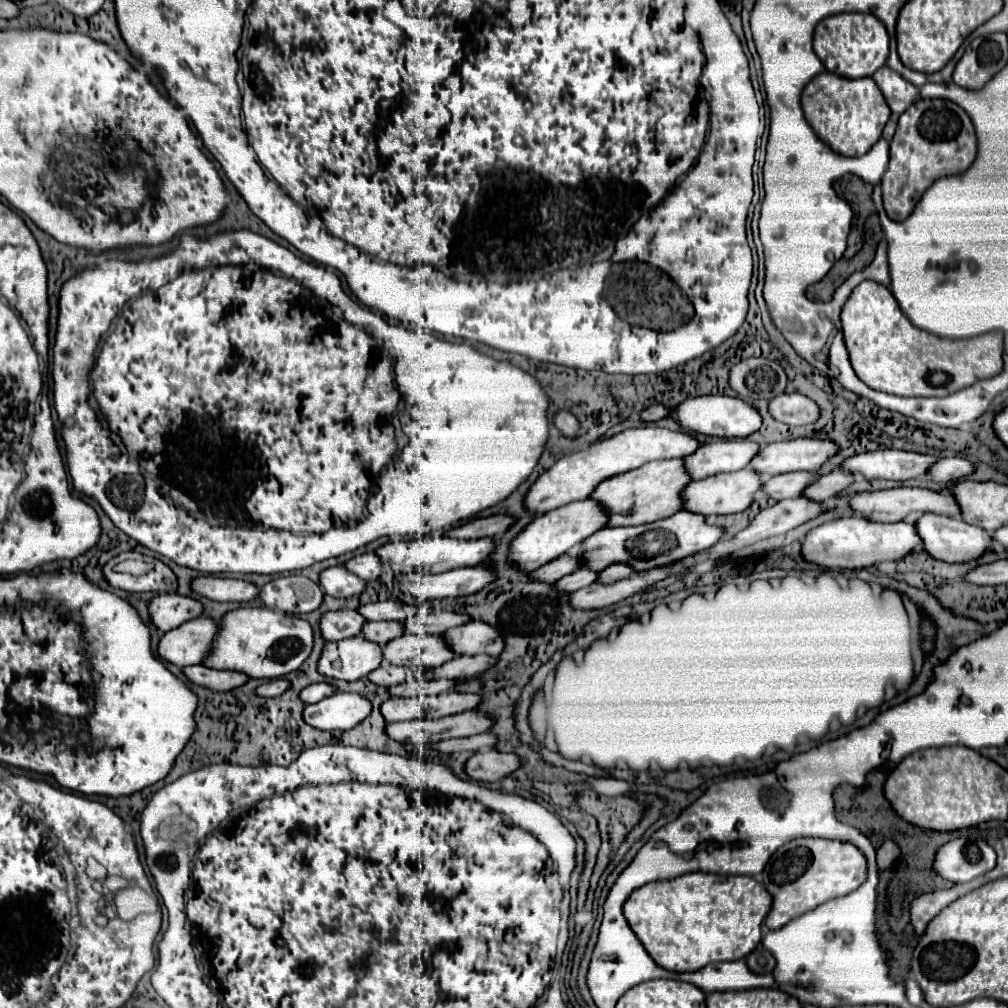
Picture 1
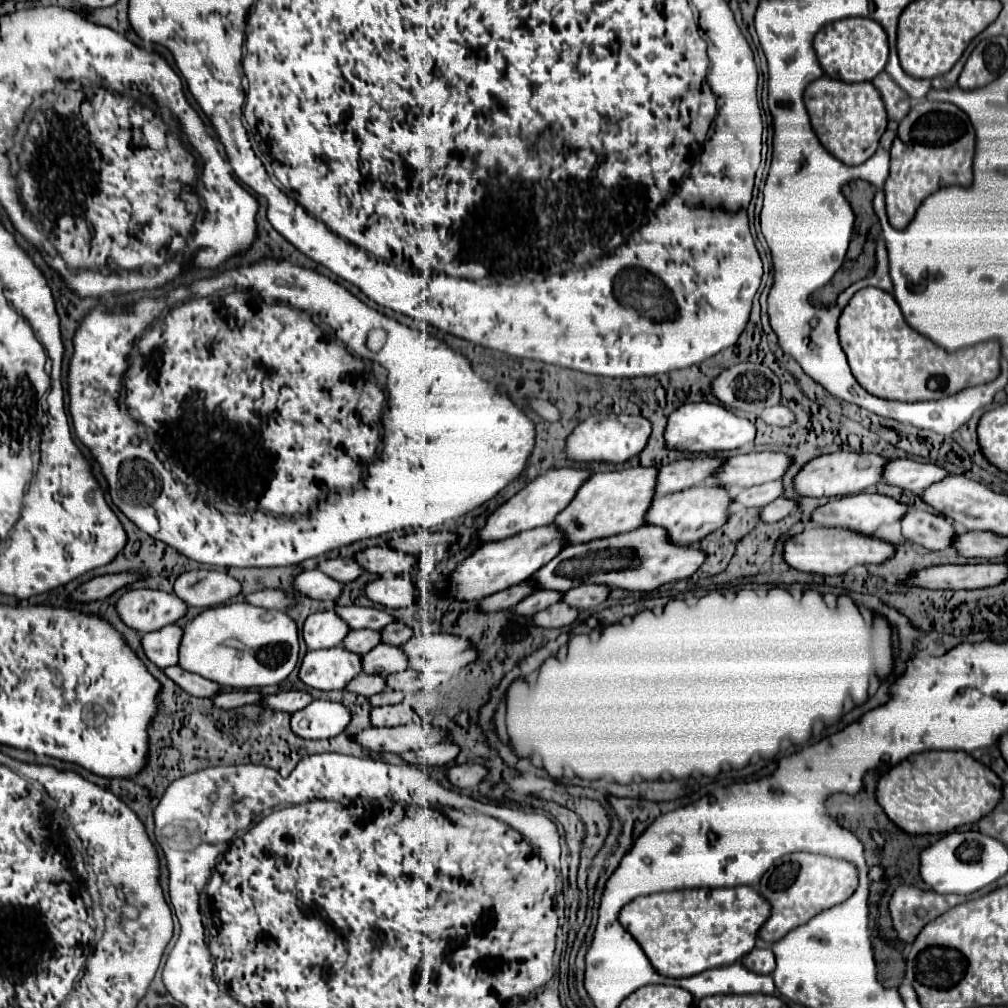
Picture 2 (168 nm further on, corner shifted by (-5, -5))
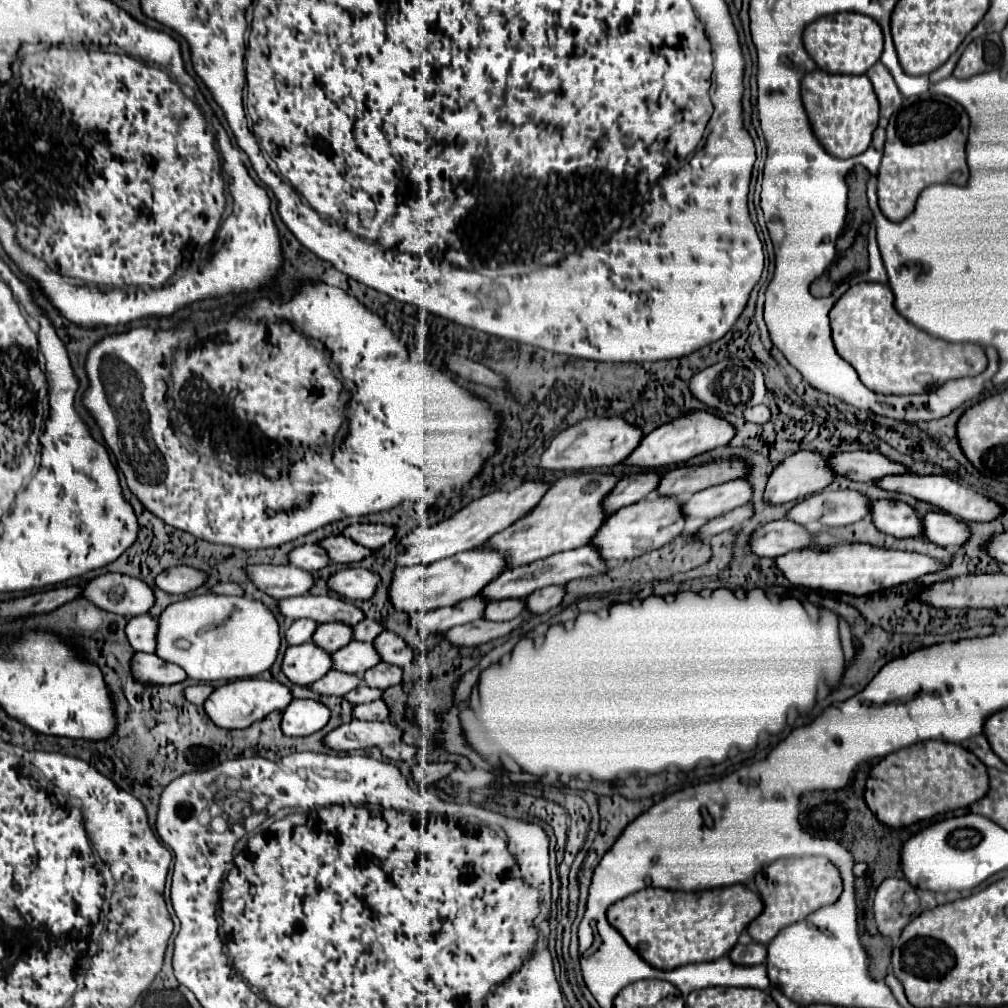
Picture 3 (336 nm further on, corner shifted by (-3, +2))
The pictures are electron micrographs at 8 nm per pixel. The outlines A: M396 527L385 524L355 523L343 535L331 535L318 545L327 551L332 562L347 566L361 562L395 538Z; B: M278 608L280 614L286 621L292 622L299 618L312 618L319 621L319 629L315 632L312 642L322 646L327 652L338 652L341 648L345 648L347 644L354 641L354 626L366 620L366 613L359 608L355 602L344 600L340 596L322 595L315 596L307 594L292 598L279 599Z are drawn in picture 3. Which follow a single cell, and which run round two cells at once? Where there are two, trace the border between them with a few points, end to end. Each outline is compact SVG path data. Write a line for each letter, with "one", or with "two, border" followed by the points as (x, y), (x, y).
A: two, border (343, 534), (358, 542), (373, 550)
B: two, border (320, 625), (323, 622), (335, 621), (346, 623), (353, 627)

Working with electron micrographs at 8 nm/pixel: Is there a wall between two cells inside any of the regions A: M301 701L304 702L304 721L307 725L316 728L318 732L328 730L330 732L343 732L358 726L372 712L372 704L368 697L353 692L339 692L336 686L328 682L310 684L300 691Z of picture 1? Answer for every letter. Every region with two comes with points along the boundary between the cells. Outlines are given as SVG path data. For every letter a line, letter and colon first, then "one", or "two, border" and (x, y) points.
A: two, border (338, 692), (321, 699), (305, 705)

